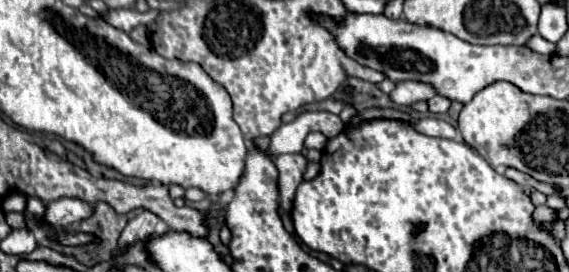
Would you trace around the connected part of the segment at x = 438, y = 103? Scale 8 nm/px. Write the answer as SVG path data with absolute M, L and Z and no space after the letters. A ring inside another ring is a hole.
M435 95L435 97L429 99L427 103L429 103L429 111L431 111L431 113L445 113L445 111L449 111L449 107L451 107L451 101L449 101L447 97L441 97L441 95Z

